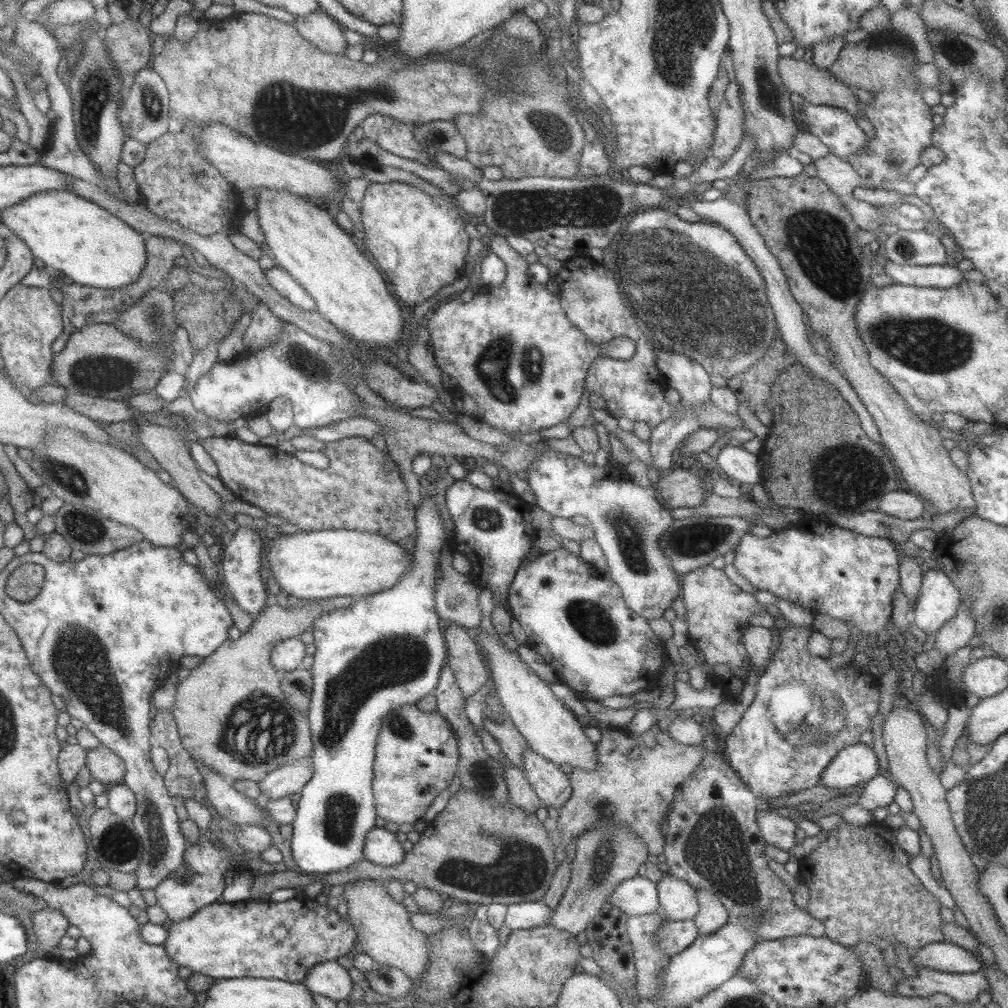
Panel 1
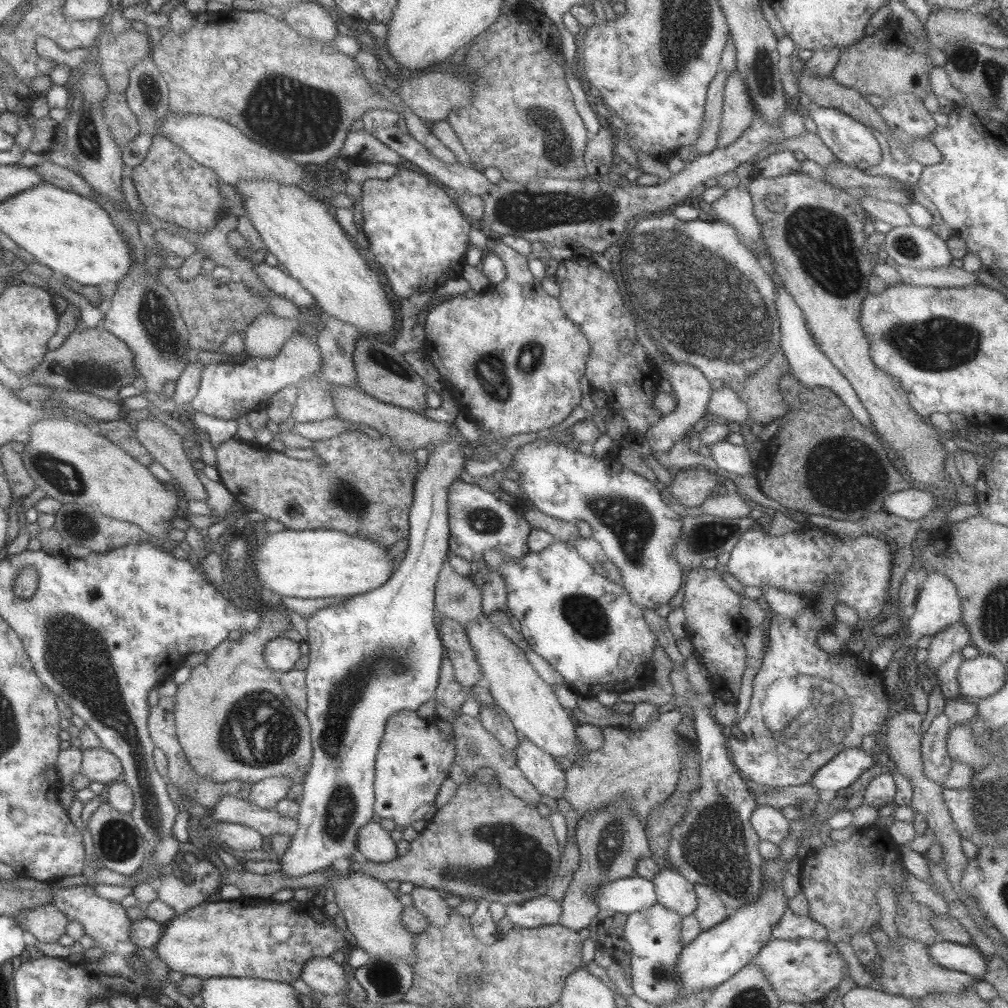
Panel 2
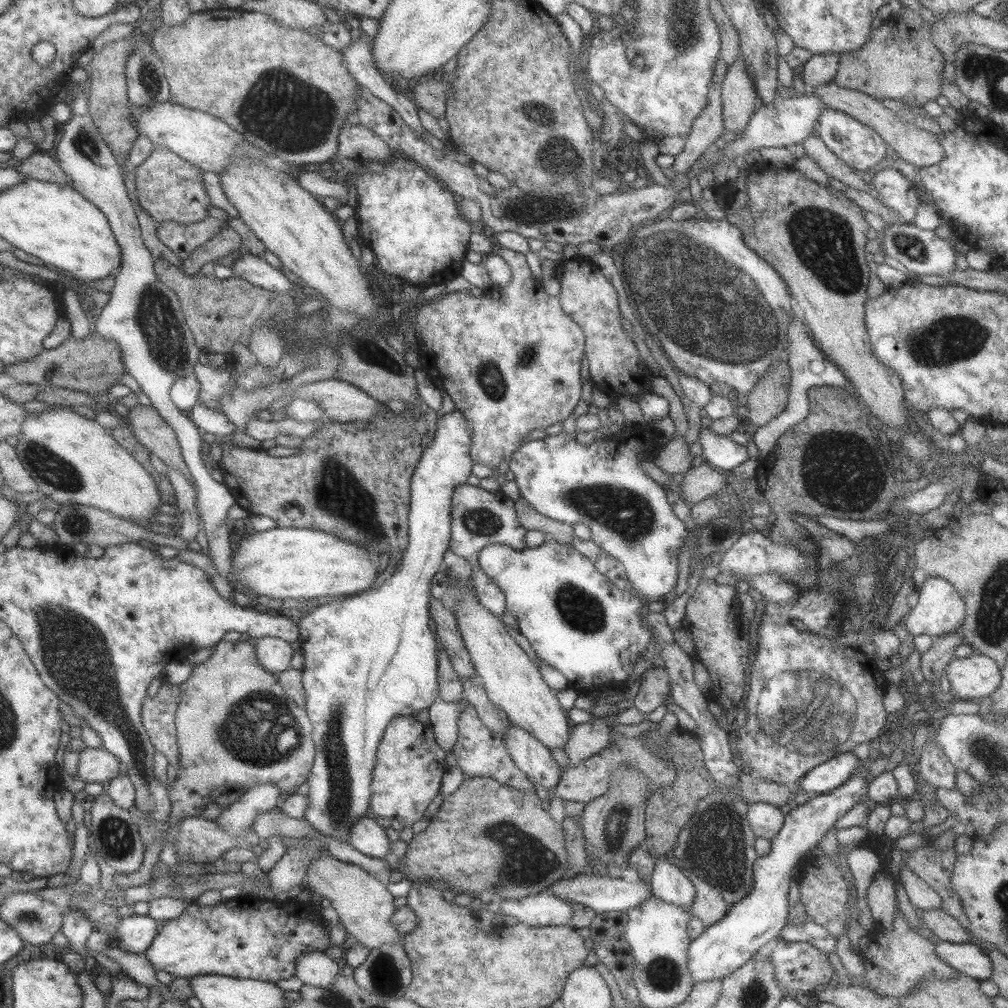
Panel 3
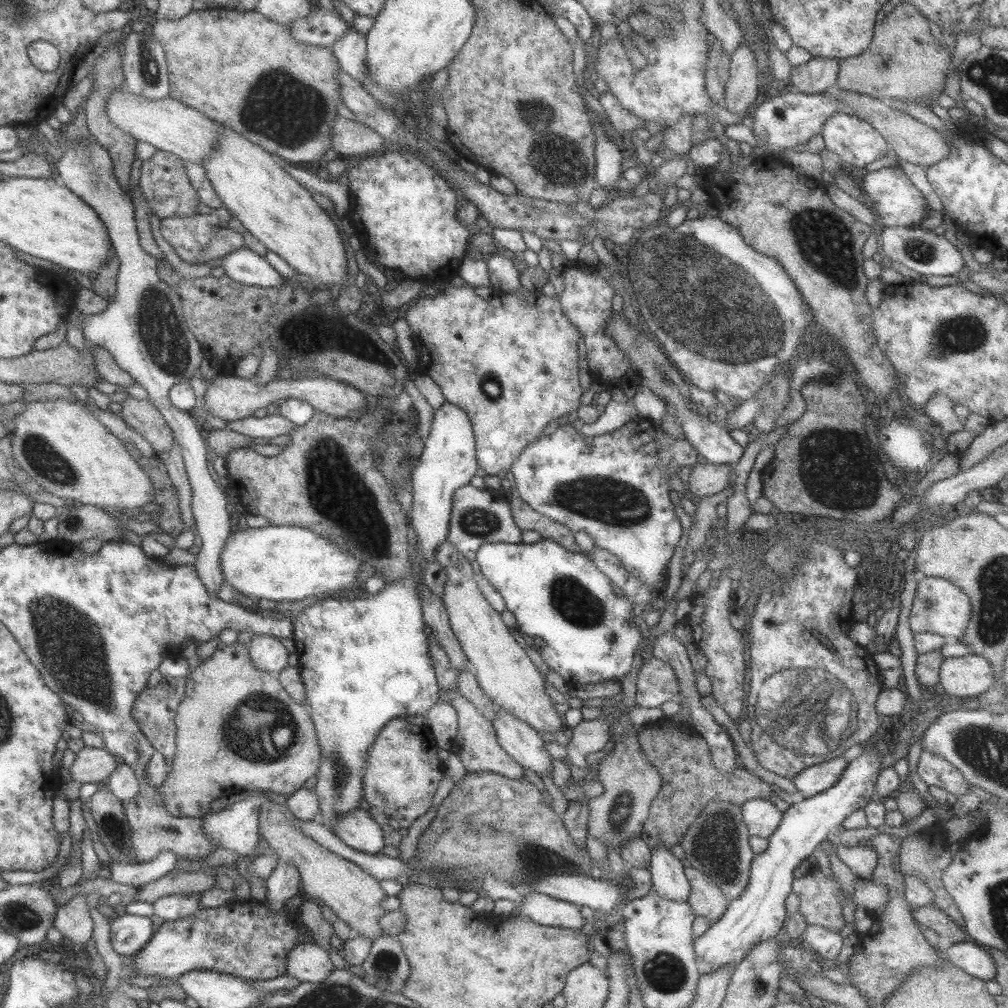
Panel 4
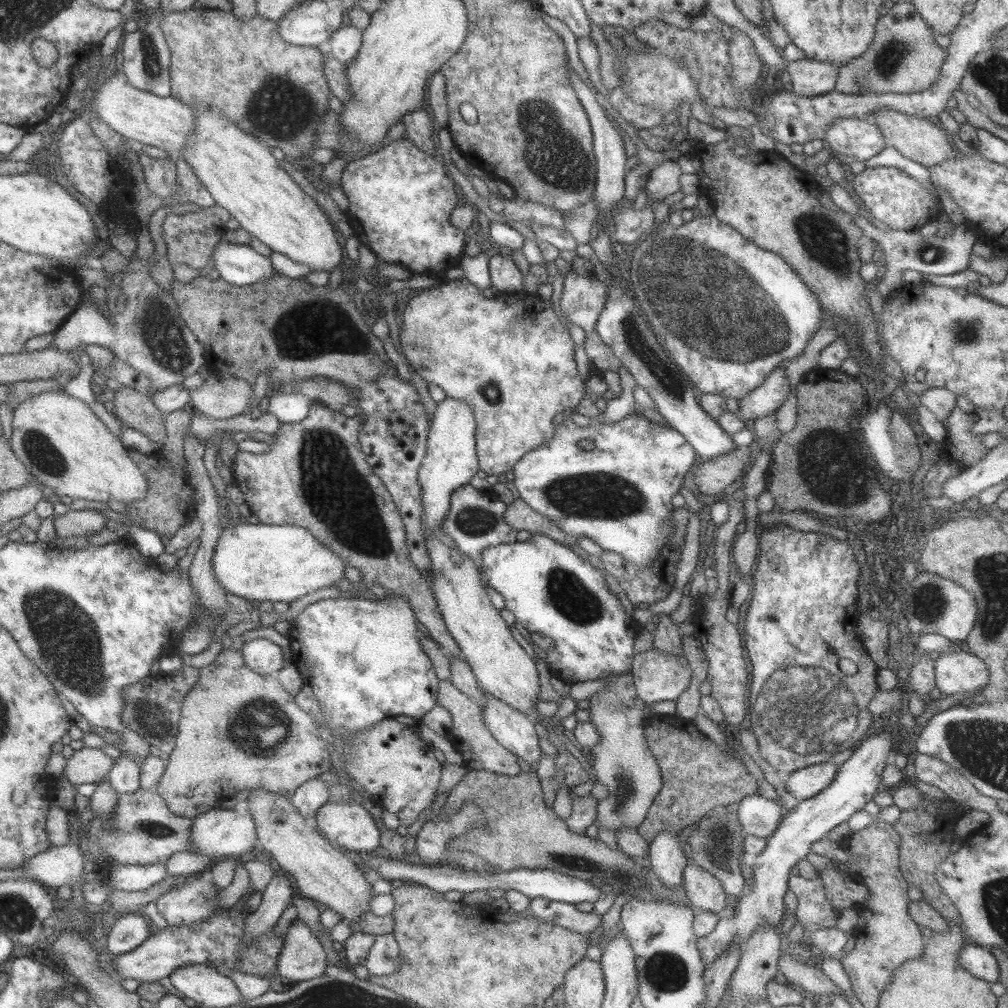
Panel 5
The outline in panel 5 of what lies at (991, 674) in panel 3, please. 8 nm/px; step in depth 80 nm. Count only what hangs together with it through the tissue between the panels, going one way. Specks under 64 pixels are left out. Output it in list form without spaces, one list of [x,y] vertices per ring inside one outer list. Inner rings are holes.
[[[966,649],[940,653],[933,663],[935,686],[945,694],[968,694],[988,683],[982,660]]]

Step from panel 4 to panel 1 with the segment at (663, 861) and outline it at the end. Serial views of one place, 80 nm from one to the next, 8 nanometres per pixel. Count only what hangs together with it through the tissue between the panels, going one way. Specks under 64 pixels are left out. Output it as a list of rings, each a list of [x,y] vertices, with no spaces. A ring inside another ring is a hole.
[[[665,873],[656,883],[659,914],[667,916],[668,920],[692,919],[699,908],[696,900],[696,889],[690,884]]]

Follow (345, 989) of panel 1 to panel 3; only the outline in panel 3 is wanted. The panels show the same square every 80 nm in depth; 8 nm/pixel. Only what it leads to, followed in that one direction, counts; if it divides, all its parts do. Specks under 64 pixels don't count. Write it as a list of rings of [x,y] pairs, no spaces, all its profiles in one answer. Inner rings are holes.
[[[322,951],[302,952],[294,963],[294,976],[302,984],[317,988],[329,988],[339,974],[335,961]]]

